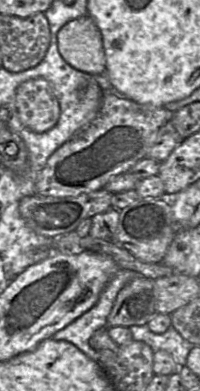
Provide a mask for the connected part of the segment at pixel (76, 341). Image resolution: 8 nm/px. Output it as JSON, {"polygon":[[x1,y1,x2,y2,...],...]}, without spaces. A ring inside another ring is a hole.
{"polygon":[[119,269,101,292,96,304,63,329,54,333,51,338,74,344,85,355,98,362,99,354,90,346,89,339,96,330,109,327,107,317,119,291,137,276,143,275,133,270]]}

